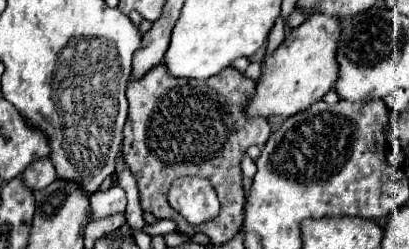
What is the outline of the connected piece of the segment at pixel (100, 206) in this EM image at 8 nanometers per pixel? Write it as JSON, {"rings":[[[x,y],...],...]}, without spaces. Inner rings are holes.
{"rings":[[[113,185],[107,193],[93,193],[91,195],[91,219],[99,219],[105,215],[125,211],[127,197],[119,185]]]}

